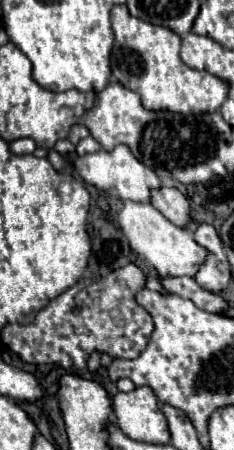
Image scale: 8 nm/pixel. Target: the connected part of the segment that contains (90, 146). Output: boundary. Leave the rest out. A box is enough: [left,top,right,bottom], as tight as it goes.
[76,136,102,156]

